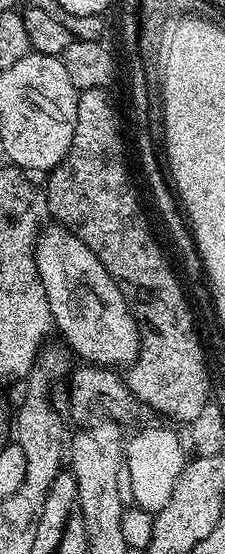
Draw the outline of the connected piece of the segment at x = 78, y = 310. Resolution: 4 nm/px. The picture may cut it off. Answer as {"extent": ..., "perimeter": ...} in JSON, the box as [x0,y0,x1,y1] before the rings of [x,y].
{"extent":[36,224,140,368],"perimeter":[[[63,224],[51,225],[45,225],[36,235],[36,267],[50,304],[55,329],[58,334],[60,330],[67,349],[85,363],[101,368],[127,367],[140,355],[140,328],[136,325],[136,317],[130,312],[126,296],[122,296],[114,276],[106,272],[102,260],[98,260],[98,256],[94,256],[94,252],[90,252],[90,248],[86,248],[76,234]]]}

